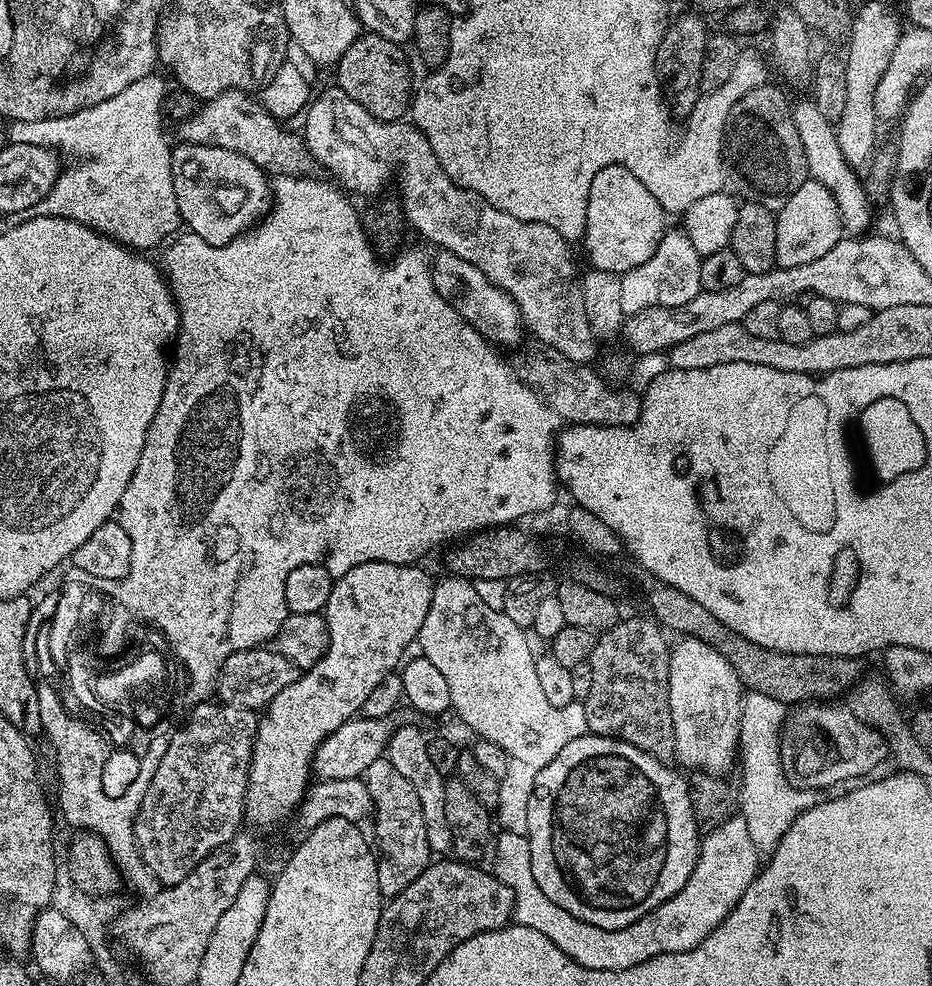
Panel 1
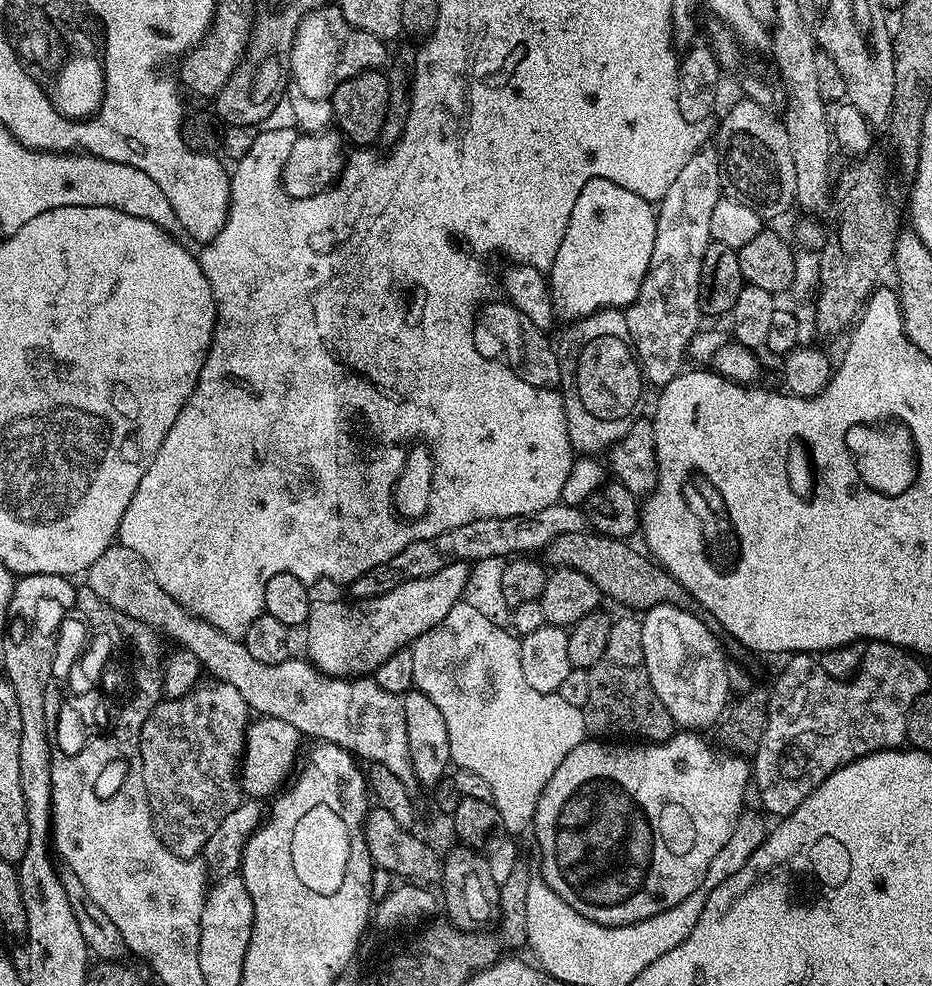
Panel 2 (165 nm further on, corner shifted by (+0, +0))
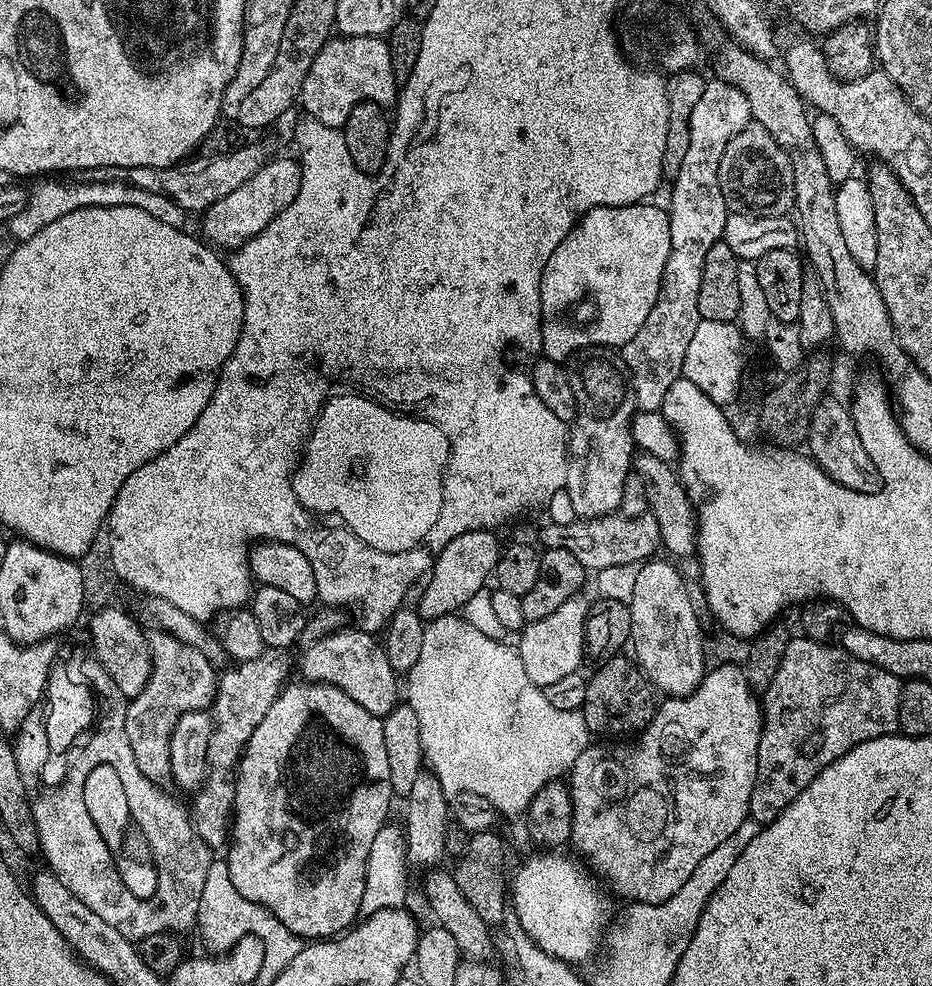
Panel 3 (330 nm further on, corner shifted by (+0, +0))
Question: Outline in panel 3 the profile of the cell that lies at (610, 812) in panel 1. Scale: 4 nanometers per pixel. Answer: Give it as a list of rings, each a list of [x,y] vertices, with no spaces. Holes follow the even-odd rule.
[[[727,662],[718,664],[713,672],[712,669],[705,671],[704,681],[692,691],[690,696],[665,699],[657,707],[651,722],[644,727],[643,732],[639,733],[637,740],[640,741],[637,744],[616,742],[613,743],[616,744],[613,748],[607,748],[604,745],[607,743],[596,742],[600,744],[593,743],[582,754],[578,754],[578,758],[572,763],[570,787],[574,818],[572,819],[571,847],[576,847],[575,855],[609,889],[612,887],[618,895],[625,896],[625,901],[637,904],[657,904],[666,902],[666,898],[674,898],[674,894],[678,894],[678,890],[682,890],[682,886],[686,886],[686,882],[690,878],[690,874],[694,874],[698,862],[702,862],[702,858],[706,858],[706,854],[710,854],[710,850],[714,850],[720,843],[726,842],[726,838],[730,838],[730,834],[734,834],[734,830],[738,830],[738,826],[742,826],[742,822],[749,819],[750,794],[754,790],[754,778],[758,774],[758,742],[760,741],[760,731],[764,725],[762,704],[757,693],[746,682],[746,674],[741,665]]]

